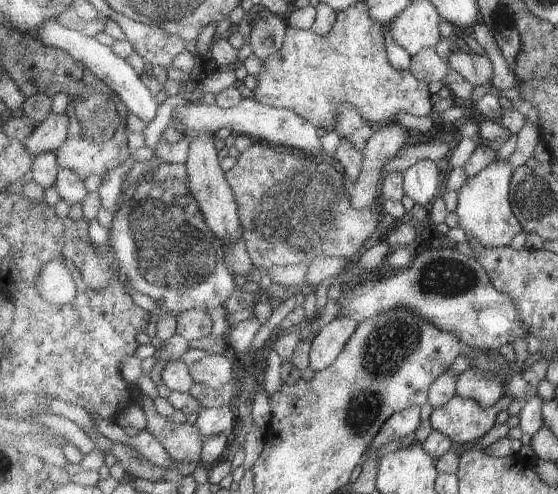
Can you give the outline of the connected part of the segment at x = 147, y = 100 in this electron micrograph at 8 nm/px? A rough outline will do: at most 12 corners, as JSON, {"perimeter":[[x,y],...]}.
{"perimeter":[[57,21],[33,37],[67,51],[153,123],[159,99],[111,47]]}

